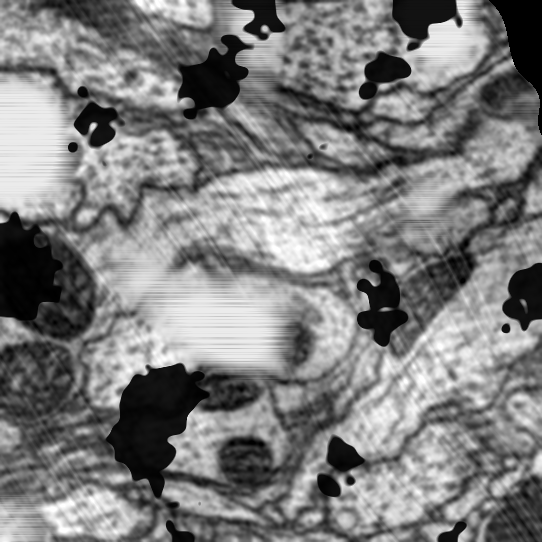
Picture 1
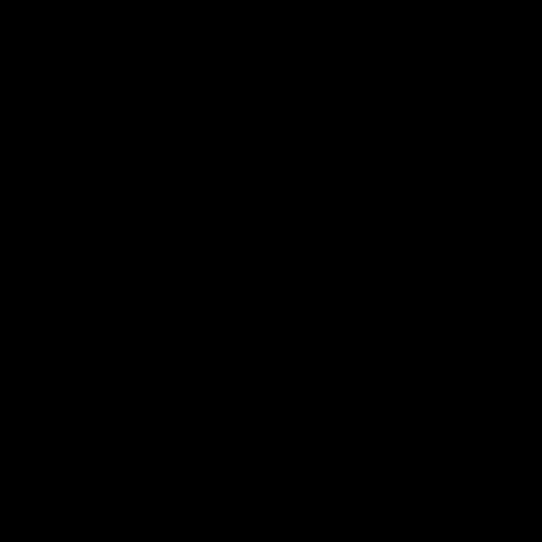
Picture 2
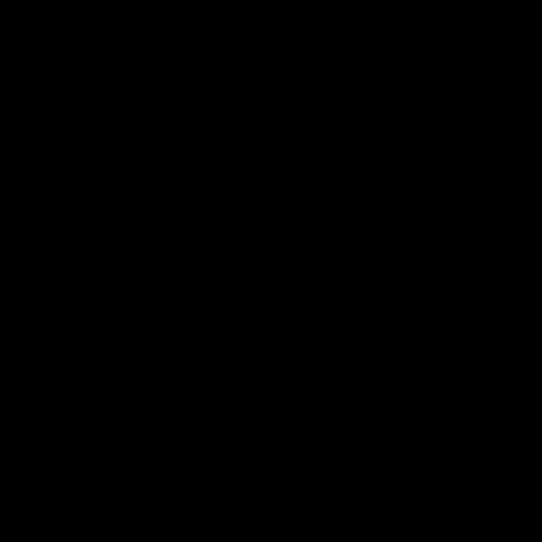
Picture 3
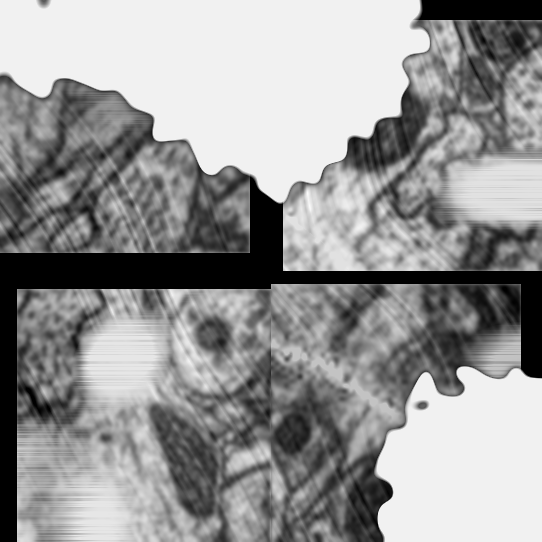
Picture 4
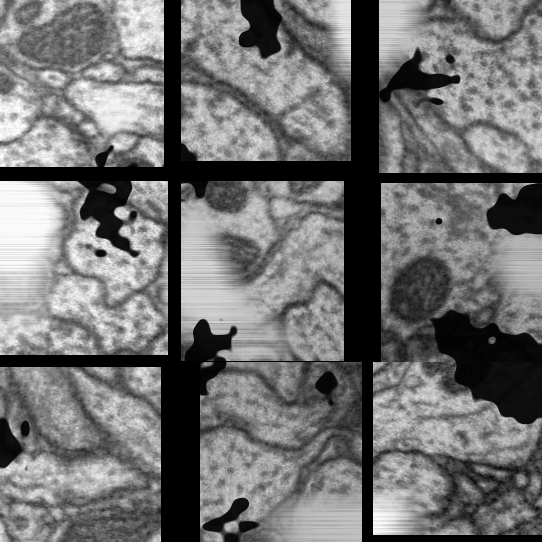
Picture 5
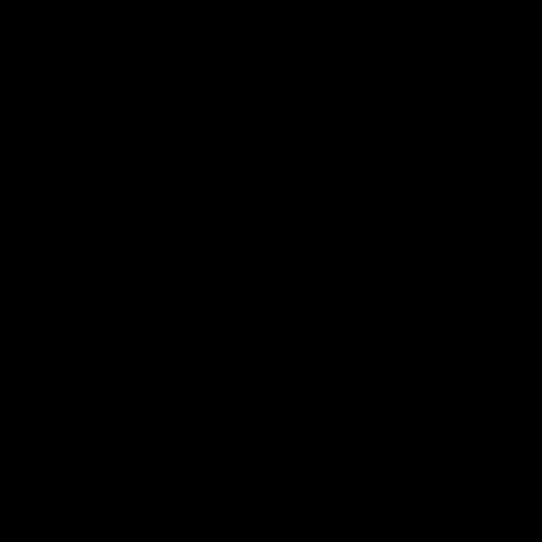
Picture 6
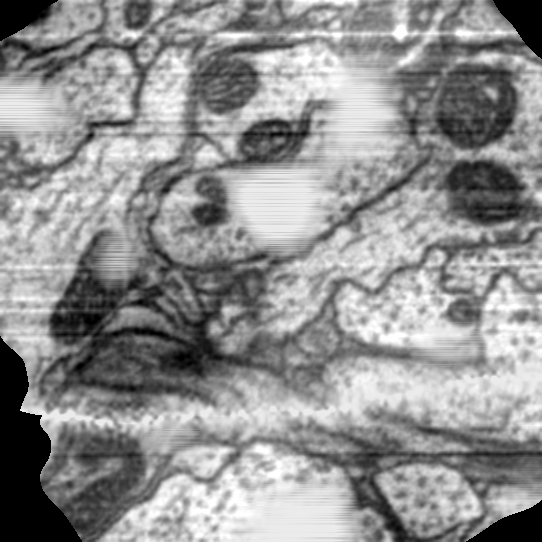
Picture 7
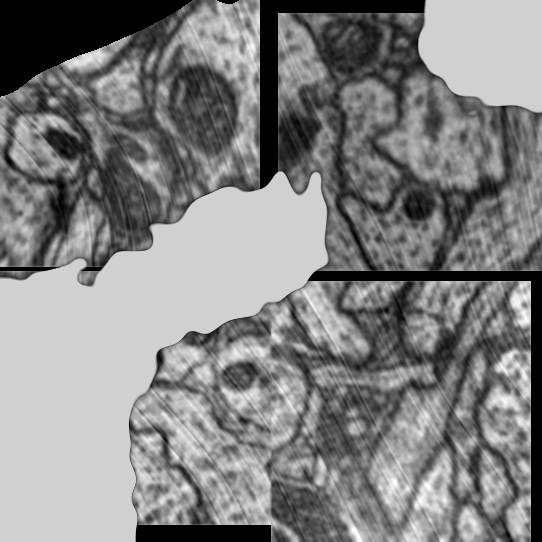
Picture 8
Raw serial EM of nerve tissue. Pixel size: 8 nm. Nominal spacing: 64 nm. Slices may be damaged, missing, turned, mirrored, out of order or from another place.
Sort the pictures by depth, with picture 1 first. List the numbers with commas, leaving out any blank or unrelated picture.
1, 4, 7, 8, 5

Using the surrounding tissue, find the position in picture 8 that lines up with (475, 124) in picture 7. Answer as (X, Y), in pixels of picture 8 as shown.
(218, 113)

